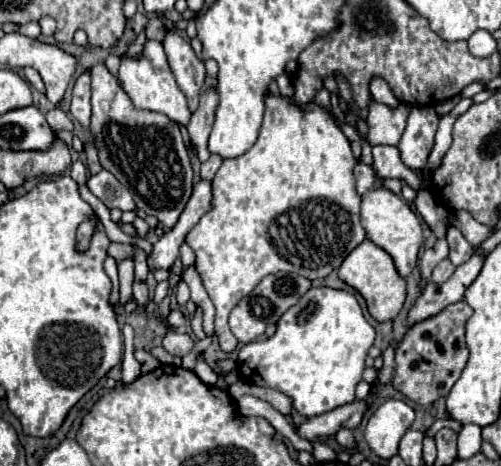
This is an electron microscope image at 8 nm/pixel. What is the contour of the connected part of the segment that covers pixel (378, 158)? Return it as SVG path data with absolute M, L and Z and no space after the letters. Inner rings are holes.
M374 146L372 148L372 156L374 156L374 172L378 178L402 178L406 180L414 190L420 190L420 180L416 178L416 174L402 164L400 158L400 150L396 146Z

